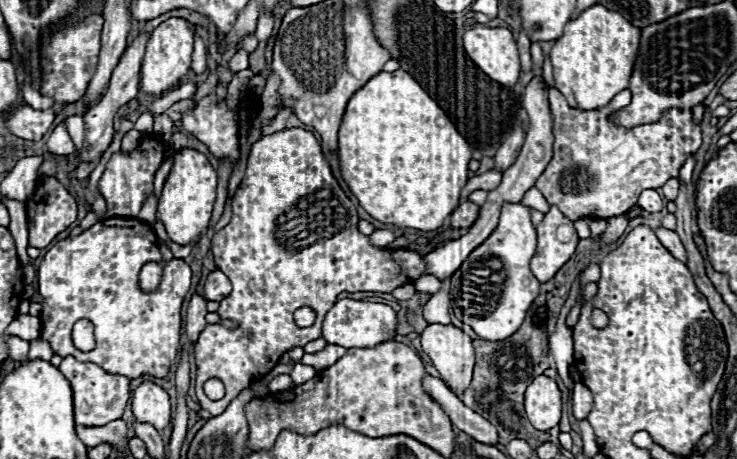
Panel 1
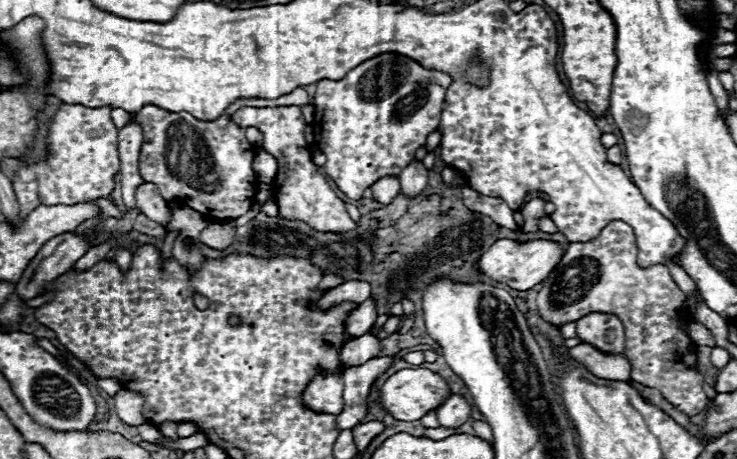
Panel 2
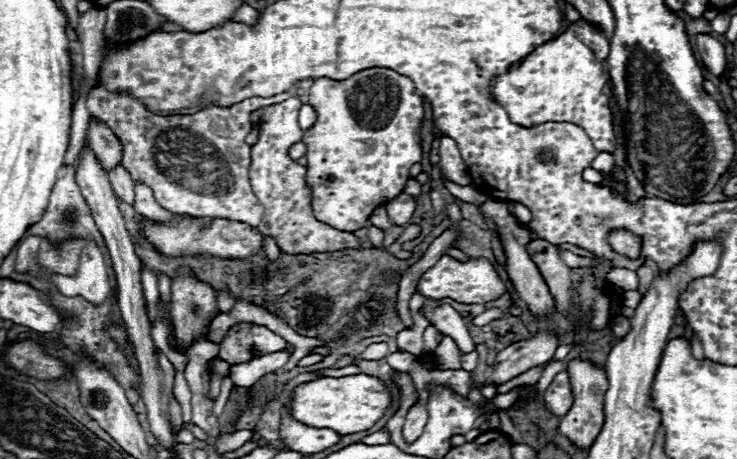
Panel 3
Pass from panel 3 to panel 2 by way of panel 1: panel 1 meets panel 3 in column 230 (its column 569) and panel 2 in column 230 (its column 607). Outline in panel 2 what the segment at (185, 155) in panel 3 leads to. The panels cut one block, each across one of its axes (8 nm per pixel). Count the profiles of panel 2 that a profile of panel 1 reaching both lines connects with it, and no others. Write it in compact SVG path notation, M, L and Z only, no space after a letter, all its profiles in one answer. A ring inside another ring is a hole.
M296 88L288 96L280 96L274 100L266 100L261 98L250 98L250 100L238 100L234 102L218 120L212 122L200 122L194 116L190 116L188 112L166 112L162 108L154 108L154 106L146 106L136 114L136 122L142 126L144 132L144 140L142 140L142 148L140 148L140 176L146 182L152 182L158 186L160 196L170 202L176 200L180 204L186 204L198 212L202 212L208 218L238 218L242 214L248 212L248 208L254 204L254 194L258 190L258 176L252 168L252 158L254 158L254 146L246 140L242 128L232 120L232 114L240 108L246 106L252 107L276 107L276 106L303 106L310 104L310 96L303 88Z

